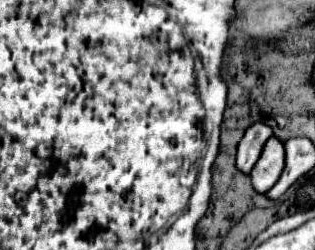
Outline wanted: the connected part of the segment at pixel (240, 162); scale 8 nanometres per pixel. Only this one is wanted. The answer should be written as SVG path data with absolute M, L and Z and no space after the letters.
M252 124L246 130L244 138L238 144L238 158L236 158L238 170L248 174L254 168L254 164L258 162L258 158L262 154L262 148L270 136L272 136L272 128L268 124Z

